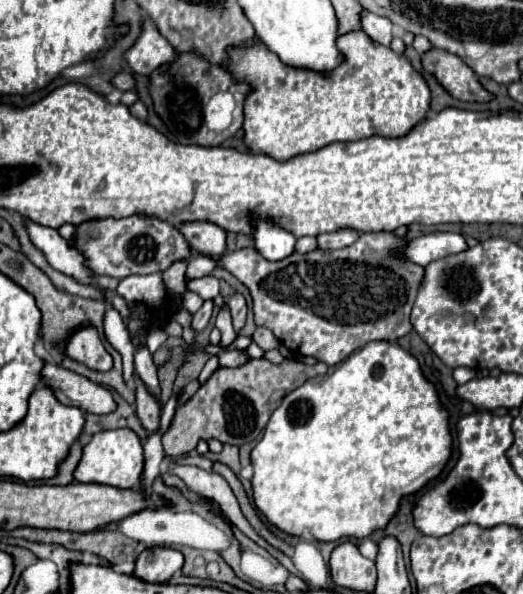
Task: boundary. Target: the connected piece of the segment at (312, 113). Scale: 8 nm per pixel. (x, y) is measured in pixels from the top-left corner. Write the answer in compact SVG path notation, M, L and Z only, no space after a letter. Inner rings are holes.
M364 31L342 35L338 39L338 47L346 61L332 75L288 67L280 63L280 59L272 55L264 43L256 43L254 47L244 49L230 49L230 63L226 69L234 75L234 79L250 85L250 93L244 103L244 141L250 149L268 153L276 161L288 161L296 155L318 151L336 141L348 143L374 135L388 139L406 137L418 123L426 119L432 101L430 87L404 55L398 55L390 47L368 39Z

